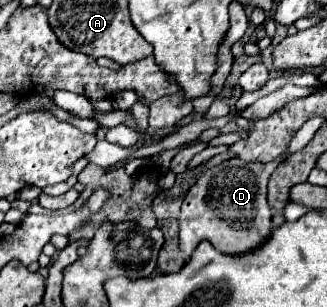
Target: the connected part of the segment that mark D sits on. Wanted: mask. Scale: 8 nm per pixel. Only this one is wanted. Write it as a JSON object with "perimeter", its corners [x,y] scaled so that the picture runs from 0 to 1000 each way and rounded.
{"perimeter":[[[872,498],[829,531],[749,531],[737,518],[682,524],[633,550],[578,616],[547,707],[547,811],[578,844],[615,785],[639,785],[688,831],[749,831],[792,811],[835,752],[829,674],[817,668],[817,590],[865,531]]]}

